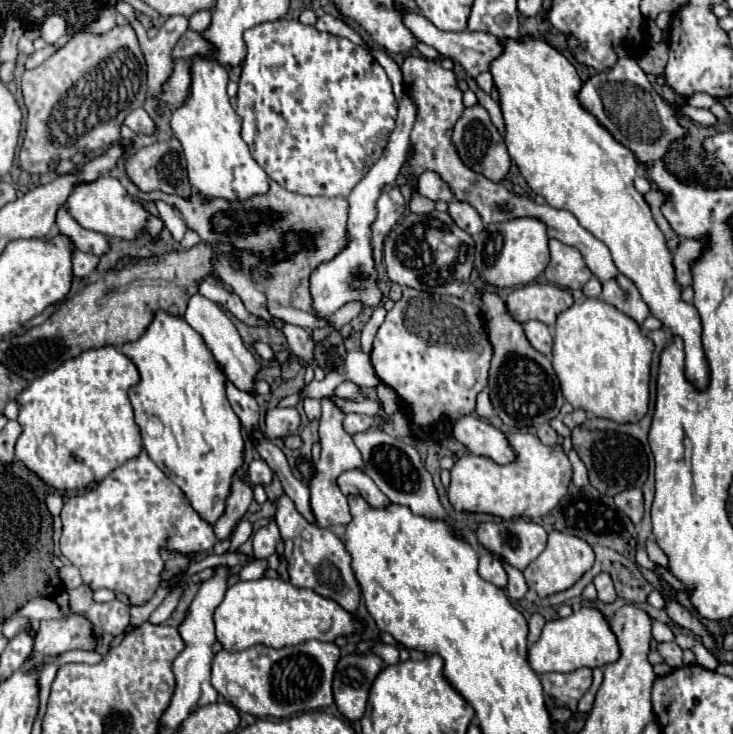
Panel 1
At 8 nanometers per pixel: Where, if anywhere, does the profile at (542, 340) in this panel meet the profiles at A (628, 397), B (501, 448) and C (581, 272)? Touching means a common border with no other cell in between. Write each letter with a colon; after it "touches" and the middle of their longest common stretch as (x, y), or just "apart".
A: touches (553, 342)
B: apart
C: apart

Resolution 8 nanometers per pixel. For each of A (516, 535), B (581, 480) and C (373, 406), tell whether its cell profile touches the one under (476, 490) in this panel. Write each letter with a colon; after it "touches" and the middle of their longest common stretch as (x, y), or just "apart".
A: touches (517, 517)
B: touches (572, 468)
C: apart

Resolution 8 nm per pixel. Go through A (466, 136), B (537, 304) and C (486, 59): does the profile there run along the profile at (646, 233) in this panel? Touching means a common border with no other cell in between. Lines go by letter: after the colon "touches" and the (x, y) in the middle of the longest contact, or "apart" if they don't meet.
A: touches (507, 149)
B: apart
C: touches (497, 57)

